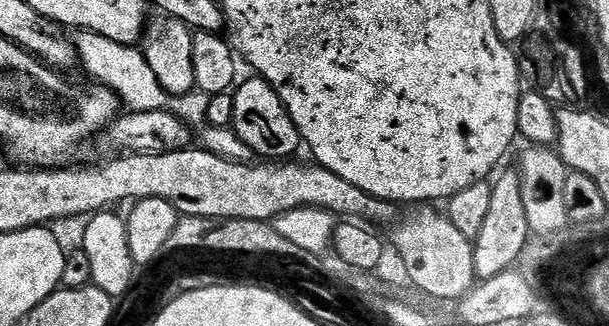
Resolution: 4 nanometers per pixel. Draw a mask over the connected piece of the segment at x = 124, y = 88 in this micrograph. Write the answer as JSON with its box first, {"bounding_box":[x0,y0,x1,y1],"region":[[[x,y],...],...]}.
{"bounding_box":[71,31,210,127],"region":[[[84,31],[74,32],[71,40],[81,60],[81,69],[84,72],[89,72],[94,77],[92,80],[96,84],[103,85],[115,93],[118,102],[126,110],[135,113],[139,111],[159,111],[160,109],[169,109],[171,105],[171,112],[179,119],[183,119],[190,127],[206,124],[205,112],[207,111],[210,94],[194,91],[182,97],[174,97],[171,101],[169,94],[163,91],[163,87],[159,87],[159,79],[155,79],[145,54],[140,48],[115,43],[115,39],[107,39],[107,35]]]}

